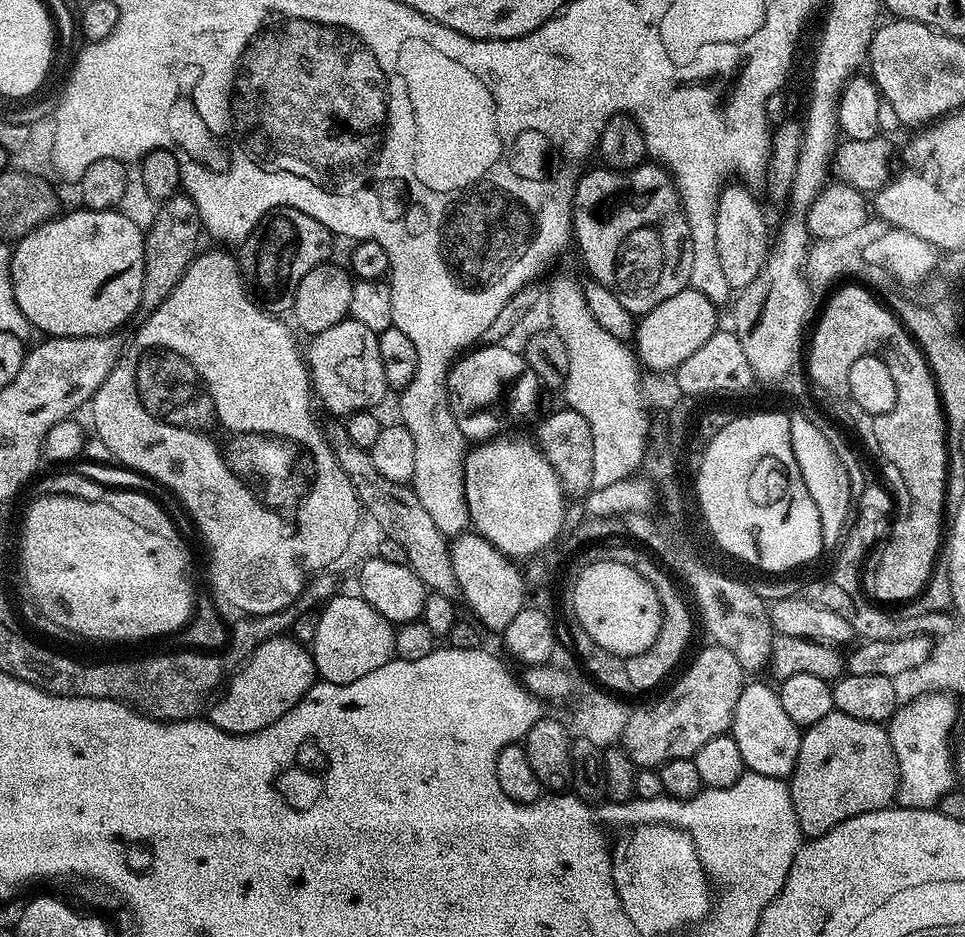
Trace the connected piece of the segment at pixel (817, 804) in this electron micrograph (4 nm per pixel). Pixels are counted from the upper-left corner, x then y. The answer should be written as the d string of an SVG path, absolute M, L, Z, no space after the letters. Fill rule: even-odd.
M833 710L821 721L805 727L800 737L800 749L790 777L790 787L794 814L798 818L801 833L808 838L821 836L826 834L826 830L834 830L838 822L846 822L846 818L893 807L899 781L900 771L887 727L884 724L858 722L858 718L850 718L850 714Z

